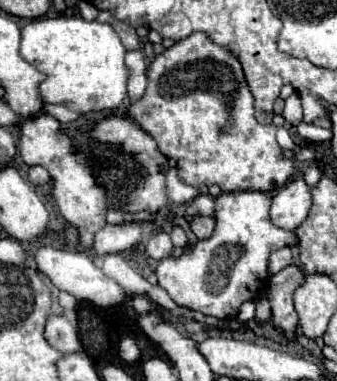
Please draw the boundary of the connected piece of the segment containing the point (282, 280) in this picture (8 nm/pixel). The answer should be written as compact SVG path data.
M289 264L279 274L269 278L269 302L273 310L273 322L279 326L287 340L295 340L295 328L297 328L297 312L293 308L293 292L297 286L301 286L305 280L305 272Z

